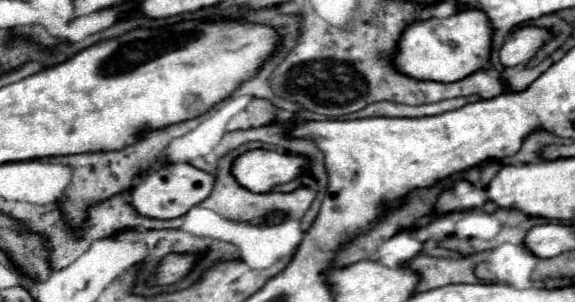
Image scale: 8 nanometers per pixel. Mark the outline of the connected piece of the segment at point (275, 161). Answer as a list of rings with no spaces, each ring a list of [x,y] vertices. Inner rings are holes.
[[[251,150],[233,162],[233,176],[251,192],[293,192],[309,160],[299,154],[275,150]]]

